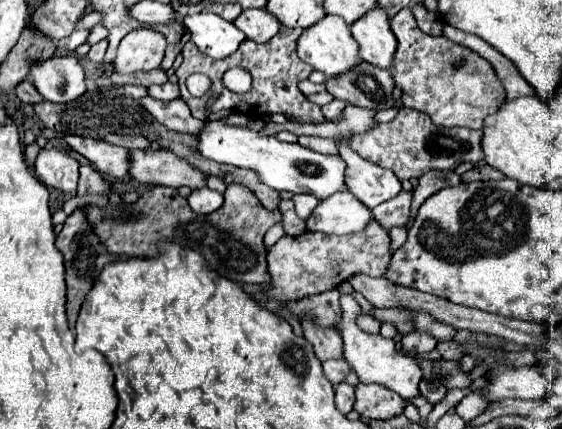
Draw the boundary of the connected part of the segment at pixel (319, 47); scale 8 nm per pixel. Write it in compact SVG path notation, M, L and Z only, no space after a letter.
M325 16L323 20L319 20L315 26L307 28L299 42L297 42L297 54L303 62L307 62L309 66L313 66L315 70L323 72L325 78L333 78L339 74L347 74L347 70L353 70L355 64L361 62L359 58L359 44L355 42L349 26L343 22L343 18L339 16Z

